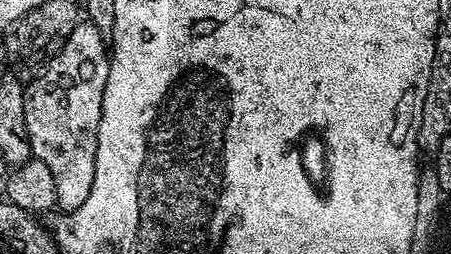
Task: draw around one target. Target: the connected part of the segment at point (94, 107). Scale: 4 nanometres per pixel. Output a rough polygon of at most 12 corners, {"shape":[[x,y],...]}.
{"shape":[[79,21],[29,80],[33,158],[57,206],[80,209],[96,177],[107,40]]}

